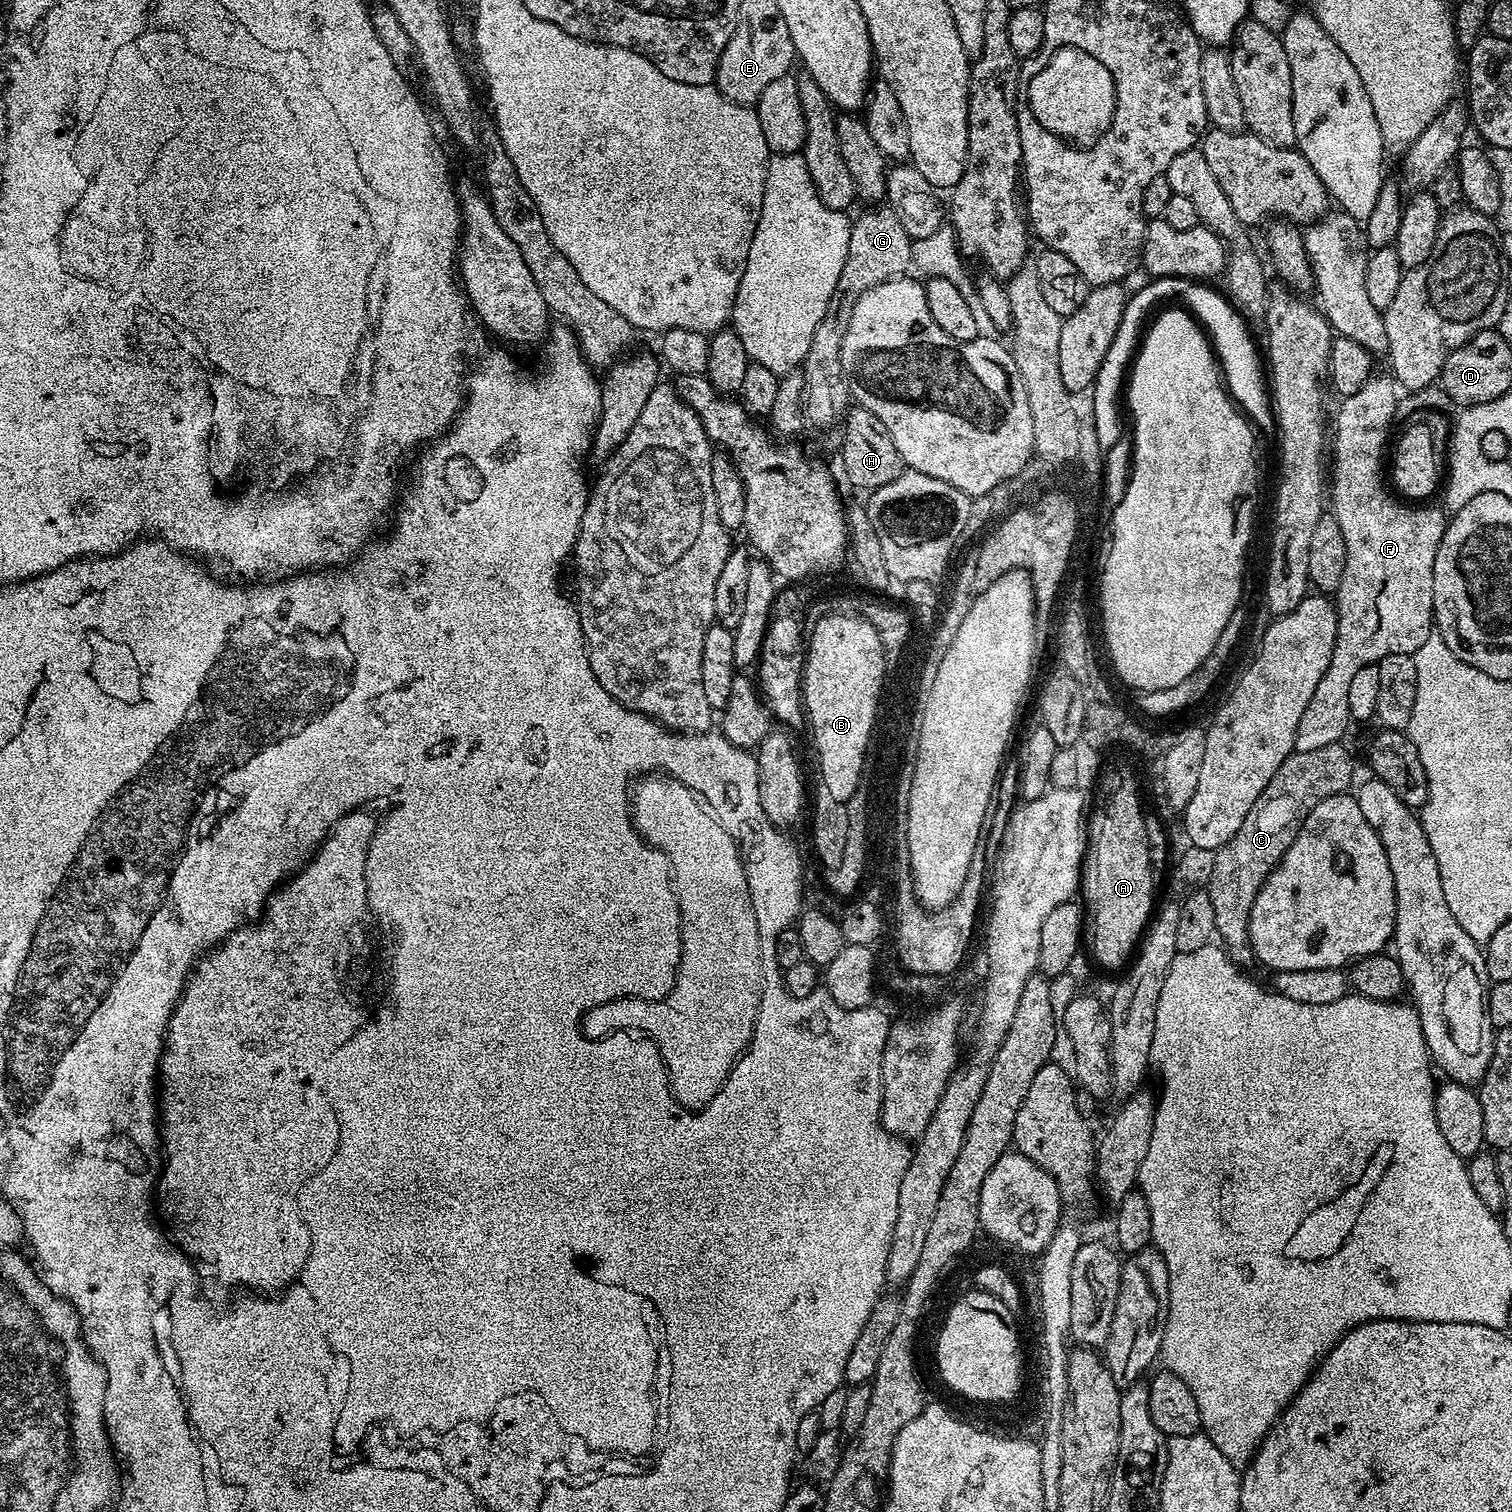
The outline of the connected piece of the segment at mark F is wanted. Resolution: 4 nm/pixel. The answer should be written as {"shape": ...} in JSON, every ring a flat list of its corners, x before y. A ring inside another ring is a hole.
{"shape":[[1373,374,1357,392,1339,401,1340,409,1336,412,1336,437,1330,440,1330,512,1338,518,1342,538,1346,538,1346,570,1342,570,1342,582,1334,593,1338,634,1332,661,1326,674,1322,674,1322,682,1318,682,1314,690,1314,698,1310,698,1310,706,1306,706,1306,714,1302,714,1302,722,1298,722,1294,738,1294,749,1298,752,1341,743,1345,739,1344,731,1350,725,1350,702,1346,702,1350,678,1354,678,1362,666,1379,664,1386,654,1415,654,1418,646,1422,646,1434,631,1434,558,1442,542,1445,509,1440,506,1409,506,1404,502,1395,504,1388,497,1389,489,1384,489,1376,477,1376,452,1372,449,1376,392,1392,392,1397,388,1391,375]]}

